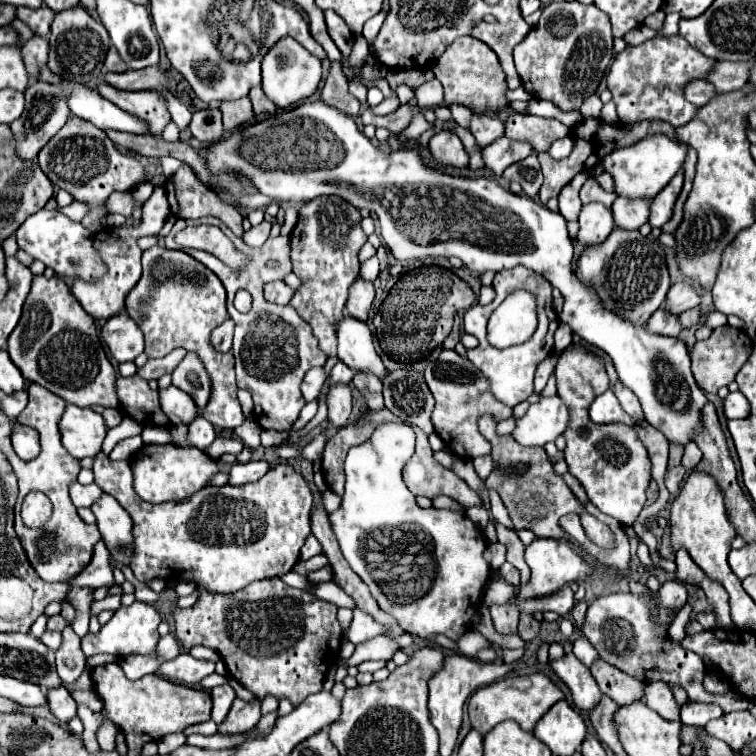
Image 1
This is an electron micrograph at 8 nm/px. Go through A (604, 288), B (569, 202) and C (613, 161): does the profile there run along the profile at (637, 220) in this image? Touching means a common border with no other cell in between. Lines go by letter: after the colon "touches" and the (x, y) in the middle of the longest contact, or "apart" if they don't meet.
A: touches (626, 228)
B: apart
C: touches (634, 198)

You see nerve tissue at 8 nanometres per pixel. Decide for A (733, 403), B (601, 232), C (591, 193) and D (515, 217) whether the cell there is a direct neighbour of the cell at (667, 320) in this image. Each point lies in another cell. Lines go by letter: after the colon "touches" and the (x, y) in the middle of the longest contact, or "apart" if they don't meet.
A: apart
B: apart
C: apart
D: touches (659, 334)

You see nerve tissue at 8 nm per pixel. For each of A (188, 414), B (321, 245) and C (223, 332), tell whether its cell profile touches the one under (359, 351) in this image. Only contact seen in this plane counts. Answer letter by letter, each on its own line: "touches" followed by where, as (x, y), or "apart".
A: apart
B: touches (335, 333)
C: apart

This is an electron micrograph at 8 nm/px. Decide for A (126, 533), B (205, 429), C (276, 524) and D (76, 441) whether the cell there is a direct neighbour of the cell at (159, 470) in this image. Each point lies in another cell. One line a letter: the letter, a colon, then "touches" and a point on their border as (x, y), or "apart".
A: apart
B: touches (196, 447)
C: touches (152, 502)
D: apart

